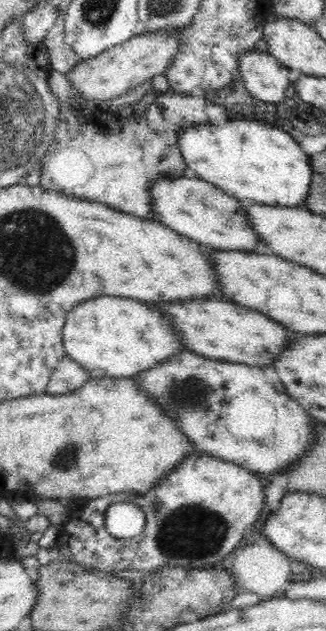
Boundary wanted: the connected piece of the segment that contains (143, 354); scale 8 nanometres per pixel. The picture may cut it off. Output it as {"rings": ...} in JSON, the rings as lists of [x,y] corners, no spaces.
{"rings":[[[111,296],[91,298],[74,306],[66,314],[62,342],[66,355],[80,363],[94,379],[134,377],[186,350],[170,317],[156,305]]]}

